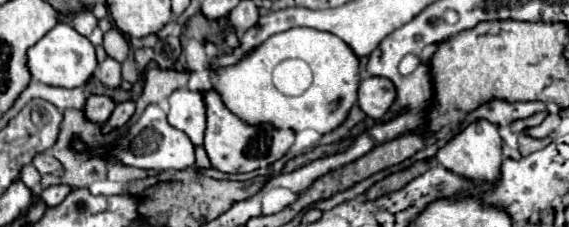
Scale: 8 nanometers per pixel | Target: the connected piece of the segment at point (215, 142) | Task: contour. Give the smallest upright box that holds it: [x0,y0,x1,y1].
[202,89,296,173]

